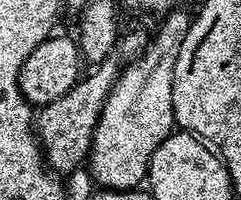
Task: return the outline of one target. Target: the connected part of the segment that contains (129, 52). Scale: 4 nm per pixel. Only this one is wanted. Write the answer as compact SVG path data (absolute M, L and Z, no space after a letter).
M124 30L116 41L114 51L100 63L94 64L90 68L91 72L88 75L86 72L72 91L65 93L65 97L57 97L57 101L38 108L37 134L50 170L56 173L70 173L90 156L91 138L113 85L124 67L131 60L139 58L141 52L147 48L148 42L148 32Z

